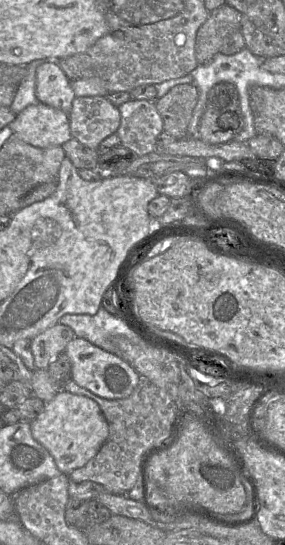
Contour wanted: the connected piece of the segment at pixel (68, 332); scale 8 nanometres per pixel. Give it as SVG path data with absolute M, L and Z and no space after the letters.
M57 323L31 339L35 368L47 369L50 362L64 352L69 341L75 337L70 327Z

